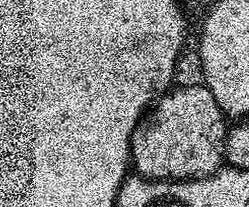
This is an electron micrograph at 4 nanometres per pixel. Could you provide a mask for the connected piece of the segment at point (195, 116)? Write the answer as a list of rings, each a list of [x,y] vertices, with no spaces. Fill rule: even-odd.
[[[203,84],[178,86],[160,95],[132,136],[130,166],[139,177],[158,180],[205,178],[225,165],[224,141],[228,126],[218,100],[210,96]]]

